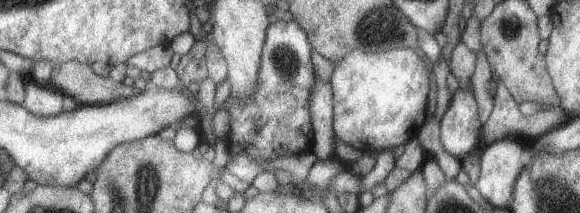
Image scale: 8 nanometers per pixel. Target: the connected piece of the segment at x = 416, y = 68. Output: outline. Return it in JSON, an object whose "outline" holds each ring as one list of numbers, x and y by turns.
{"outline":[[353,49,333,69,333,128,338,140,364,152,393,149,417,137,431,111,434,82,413,49,363,52]]}

